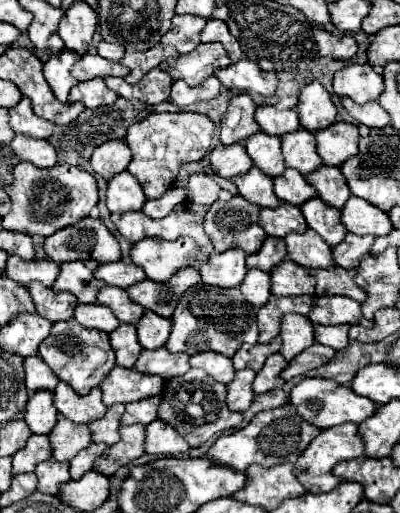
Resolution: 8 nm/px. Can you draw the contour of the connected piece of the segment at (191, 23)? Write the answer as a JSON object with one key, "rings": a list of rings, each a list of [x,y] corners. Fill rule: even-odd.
{"rings":[[[175,16],[171,28],[167,34],[161,36],[161,44],[171,44],[177,48],[179,54],[187,54],[191,50],[195,50],[201,40],[199,40],[199,34],[205,26],[205,20],[203,18],[197,18],[197,16]]]}

